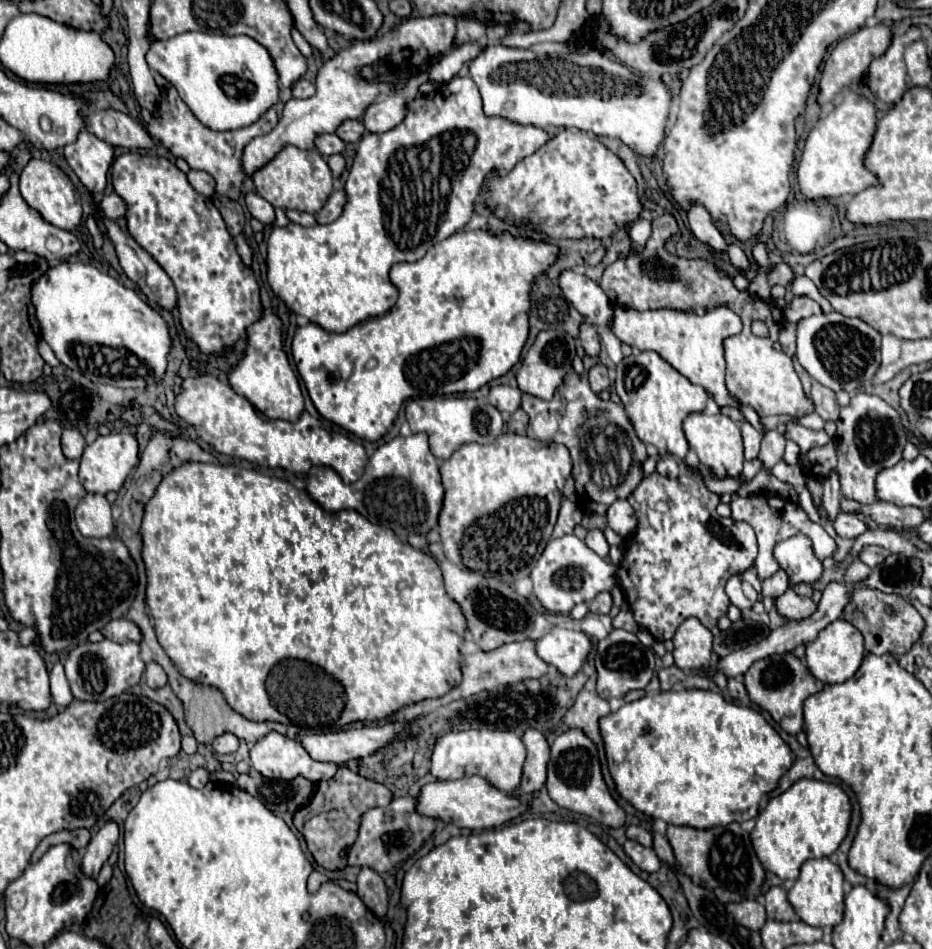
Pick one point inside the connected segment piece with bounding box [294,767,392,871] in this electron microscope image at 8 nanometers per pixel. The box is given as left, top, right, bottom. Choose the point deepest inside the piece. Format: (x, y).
(329, 822)

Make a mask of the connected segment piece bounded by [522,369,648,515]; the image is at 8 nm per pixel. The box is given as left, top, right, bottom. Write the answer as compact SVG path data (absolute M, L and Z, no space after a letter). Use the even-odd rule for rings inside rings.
M574 369L568 371L564 383L554 391L550 401L538 399L534 395L522 395L522 409L530 415L530 421L540 411L548 411L556 417L560 427L552 441L566 445L572 455L578 507L584 511L584 515L606 515L606 509L616 499L628 499L642 481L642 463L648 457L646 445L636 437L636 431L624 415L622 405L614 401L602 401L588 387L588 379L578 375Z

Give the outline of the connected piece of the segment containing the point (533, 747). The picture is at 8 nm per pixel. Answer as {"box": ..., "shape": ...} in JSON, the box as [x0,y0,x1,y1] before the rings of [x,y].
{"box":[514,729,550,797],"shape":[[[528,729],[522,741],[526,747],[526,761],[524,761],[520,787],[514,793],[516,797],[532,795],[542,789],[542,785],[546,783],[546,765],[550,759],[550,747],[546,743],[546,737],[540,731]]]}

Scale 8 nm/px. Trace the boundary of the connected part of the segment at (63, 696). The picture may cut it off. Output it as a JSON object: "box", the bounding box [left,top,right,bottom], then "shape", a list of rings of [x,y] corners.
{"box":[50,661,74,709],"shape":[[[56,661],[54,667],[50,669],[50,695],[52,695],[52,703],[58,705],[60,709],[68,707],[74,699],[70,693],[70,685],[66,681],[66,675],[64,675],[64,667],[60,661]]]}

